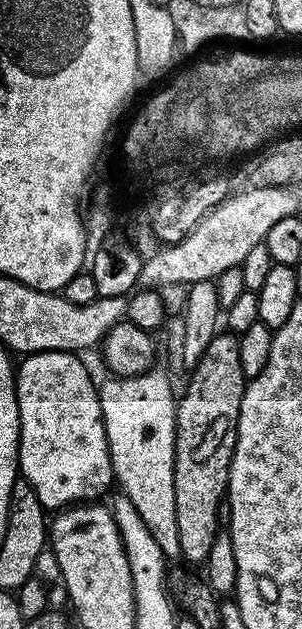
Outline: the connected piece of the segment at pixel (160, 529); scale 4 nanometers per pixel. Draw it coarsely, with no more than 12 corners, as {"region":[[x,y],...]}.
{"region":[[165,372],[109,378],[101,409],[116,483],[178,551],[177,402]]}

